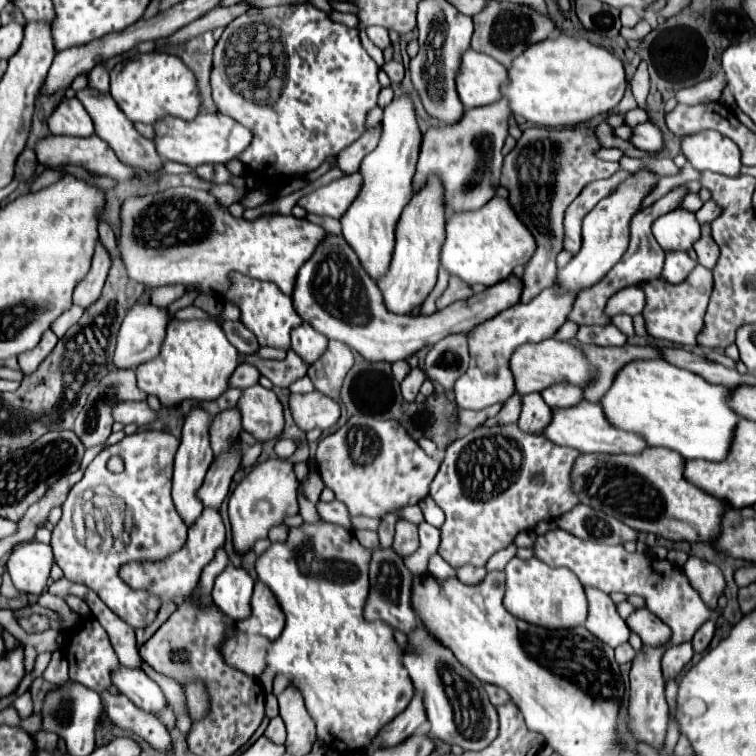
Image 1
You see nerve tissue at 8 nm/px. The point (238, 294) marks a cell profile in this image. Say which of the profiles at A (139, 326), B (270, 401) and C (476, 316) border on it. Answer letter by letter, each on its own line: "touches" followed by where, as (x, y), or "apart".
A: apart
B: apart
C: touches (295, 309)

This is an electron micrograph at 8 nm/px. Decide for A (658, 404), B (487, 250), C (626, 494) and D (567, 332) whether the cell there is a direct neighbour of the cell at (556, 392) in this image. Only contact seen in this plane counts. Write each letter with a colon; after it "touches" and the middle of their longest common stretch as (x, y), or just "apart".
A: apart
B: apart
C: apart
D: apart

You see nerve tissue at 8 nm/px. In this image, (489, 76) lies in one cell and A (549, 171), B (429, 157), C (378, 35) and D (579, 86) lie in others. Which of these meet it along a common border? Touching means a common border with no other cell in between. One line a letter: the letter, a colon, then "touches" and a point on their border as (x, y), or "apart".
A: apart
B: touches (484, 104)
C: apart
D: touches (504, 84)

